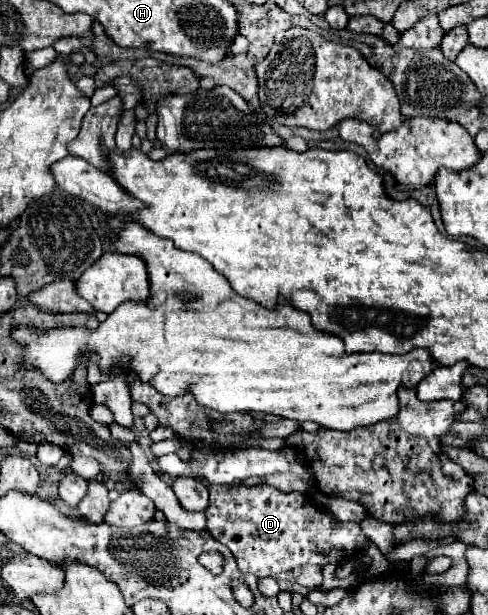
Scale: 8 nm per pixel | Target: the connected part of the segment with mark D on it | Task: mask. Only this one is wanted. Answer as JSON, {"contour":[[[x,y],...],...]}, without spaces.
{"contour":[[[242,483],[232,487],[212,485],[208,491],[210,491],[210,505],[204,511],[206,529],[216,541],[224,543],[232,551],[240,573],[254,573],[256,577],[276,577],[284,571],[290,571],[306,563],[324,567],[330,561],[344,561],[346,557],[350,557],[350,553],[358,555],[366,551],[368,537],[362,533],[358,523],[338,521],[338,525],[334,525],[334,519],[324,509],[320,509],[320,505],[316,505],[302,493],[282,493],[270,485],[246,487]]]}

